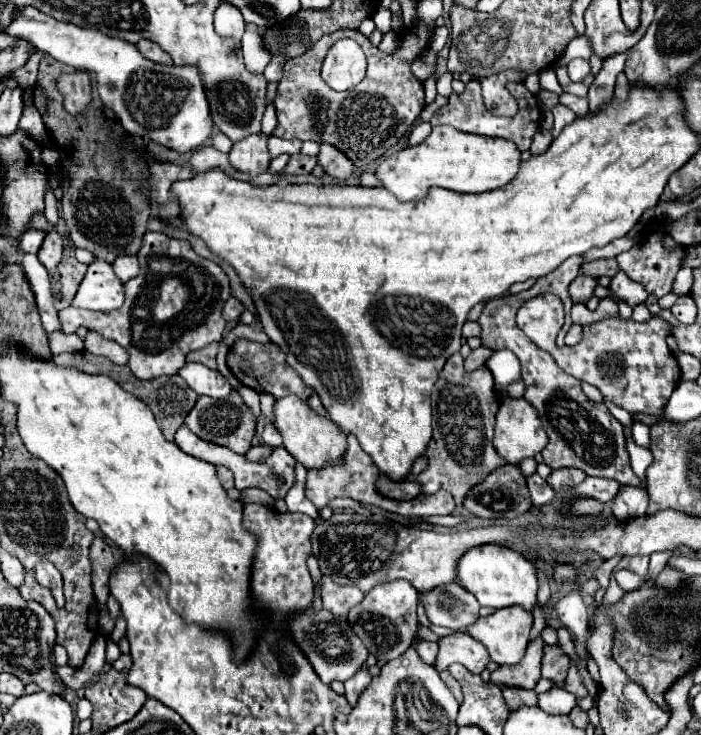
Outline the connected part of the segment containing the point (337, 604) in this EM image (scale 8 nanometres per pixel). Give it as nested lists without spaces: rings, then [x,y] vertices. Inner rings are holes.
[[[327,575],[321,577],[319,589],[321,589],[323,607],[329,609],[331,613],[335,613],[337,617],[345,617],[349,613],[349,609],[355,607],[357,603],[361,603],[361,599],[365,597],[365,593],[361,589],[357,589],[355,585],[337,585]]]

